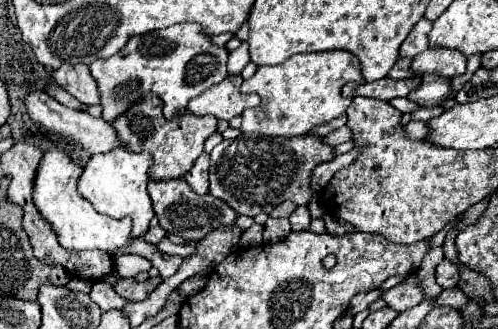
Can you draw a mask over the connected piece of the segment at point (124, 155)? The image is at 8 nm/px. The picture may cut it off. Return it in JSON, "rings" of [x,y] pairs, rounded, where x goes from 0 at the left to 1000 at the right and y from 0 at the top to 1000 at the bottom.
{"rings":[[[227,453],[219,465],[183,471],[167,508],[167,526],[155,544],[155,581],[171,599],[195,641],[223,653],[231,666],[263,660],[267,666],[267,720],[279,720],[295,702],[307,647],[303,599],[295,587],[299,514],[307,508],[307,477],[299,459],[267,465],[255,453]]]}

